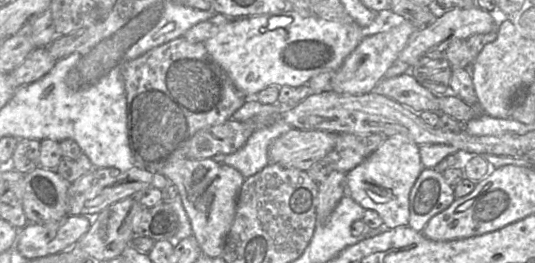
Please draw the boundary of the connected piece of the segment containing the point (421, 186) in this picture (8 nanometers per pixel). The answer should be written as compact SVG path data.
M423 169L410 192L408 226L422 232L428 221L456 199L454 187L435 169Z

